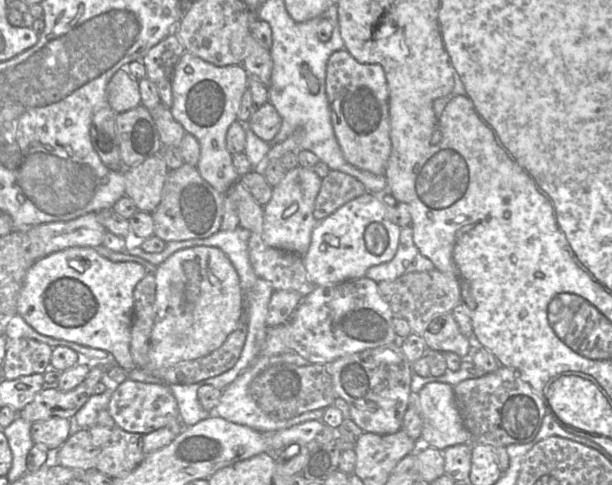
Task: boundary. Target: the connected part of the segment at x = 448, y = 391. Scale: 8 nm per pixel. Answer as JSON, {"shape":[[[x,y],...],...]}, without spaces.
{"shape":[[[443,382],[425,384],[417,396],[422,416],[420,445],[440,451],[458,444],[471,444],[456,406],[453,386]]]}

